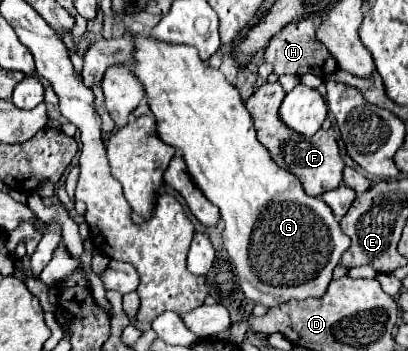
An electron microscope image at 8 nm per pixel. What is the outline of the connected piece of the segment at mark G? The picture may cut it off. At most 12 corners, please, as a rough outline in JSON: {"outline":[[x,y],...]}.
{"outline":[[132,35],[164,143],[218,205],[246,299],[322,297],[350,247],[238,89]]}

